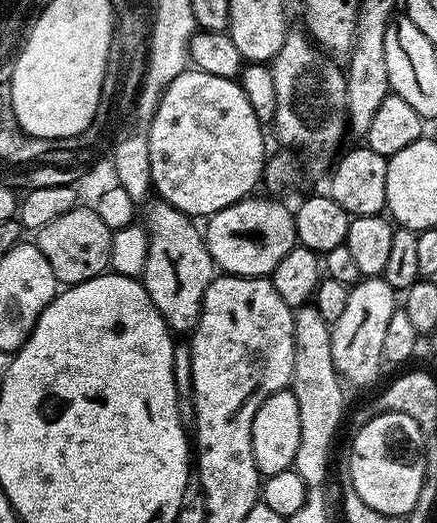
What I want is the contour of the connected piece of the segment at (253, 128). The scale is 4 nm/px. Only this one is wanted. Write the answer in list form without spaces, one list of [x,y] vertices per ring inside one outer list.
[[[195,68],[184,70],[182,76],[178,76],[178,80],[174,80],[174,84],[170,84],[166,88],[162,104],[158,106],[158,112],[153,116],[152,123],[146,128],[148,147],[150,148],[150,176],[152,177],[155,193],[160,193],[157,195],[163,201],[169,202],[171,206],[178,208],[183,214],[189,216],[197,216],[196,214],[211,216],[222,208],[249,197],[255,191],[252,189],[255,186],[259,187],[264,177],[264,164],[266,161],[266,153],[264,154],[264,130],[265,127],[258,120],[258,116],[254,116],[254,108],[250,108],[250,100],[246,100],[246,92],[241,88],[239,81],[223,78],[222,76],[210,76],[206,72]]]

